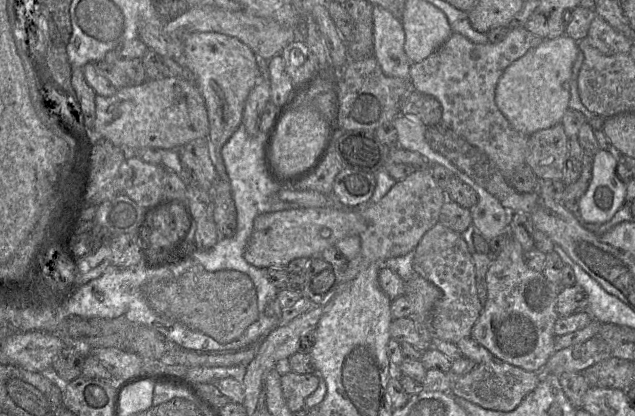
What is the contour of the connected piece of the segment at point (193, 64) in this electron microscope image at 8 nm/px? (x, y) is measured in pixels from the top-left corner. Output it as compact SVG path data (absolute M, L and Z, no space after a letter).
M218 32L190 33L184 38L183 47L187 67L194 75L208 113L210 157L219 179L229 181L221 151L242 123L245 101L259 76L258 57L239 39Z

